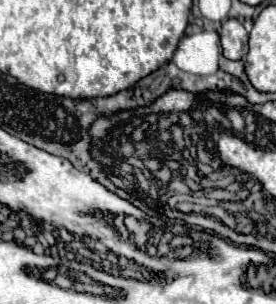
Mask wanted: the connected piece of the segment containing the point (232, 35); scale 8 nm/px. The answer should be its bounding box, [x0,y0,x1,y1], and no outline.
[218,19,248,61]

